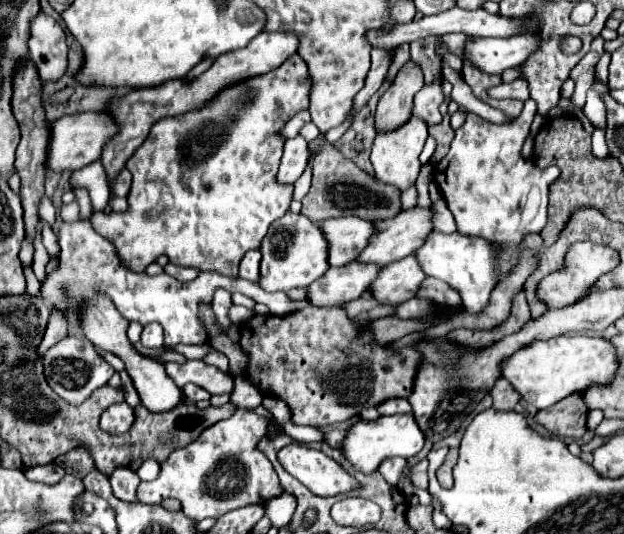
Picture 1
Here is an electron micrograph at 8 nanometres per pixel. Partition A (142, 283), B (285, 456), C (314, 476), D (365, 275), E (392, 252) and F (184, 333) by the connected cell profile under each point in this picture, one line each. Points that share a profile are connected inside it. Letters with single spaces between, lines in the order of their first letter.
A F
B C
D
E

